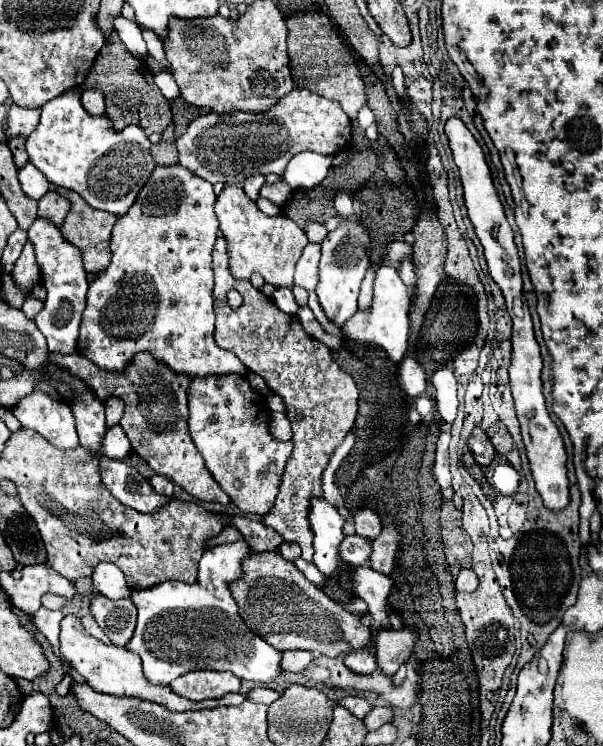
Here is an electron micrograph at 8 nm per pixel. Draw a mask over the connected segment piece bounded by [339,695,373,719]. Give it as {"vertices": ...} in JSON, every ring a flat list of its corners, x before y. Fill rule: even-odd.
{"vertices":[[351,695,351,697,345,697,339,701,341,705,345,705,347,709,351,709,351,713,355,713,359,719,363,719,371,709,373,705,369,703,369,699,365,699,363,695]]}

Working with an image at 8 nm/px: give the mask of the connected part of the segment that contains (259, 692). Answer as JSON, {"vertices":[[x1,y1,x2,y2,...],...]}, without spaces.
{"vertices":[[253,687,247,693,249,701,253,701,253,703,265,703,265,705,271,705,277,697,279,697,279,693,275,689,271,689,271,687]]}

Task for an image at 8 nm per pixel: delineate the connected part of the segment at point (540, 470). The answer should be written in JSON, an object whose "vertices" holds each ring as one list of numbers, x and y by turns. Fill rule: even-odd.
{"vertices":[[509,367,509,383,511,383,515,411,517,411,517,419,521,423,521,435,523,435,523,443,527,449,535,487,539,491,539,495,543,497,545,507,557,511,569,503,569,481,567,481,567,467,565,467,567,453,565,453,561,433,559,433,557,425,551,421,549,411,545,407,541,369,543,367]]}

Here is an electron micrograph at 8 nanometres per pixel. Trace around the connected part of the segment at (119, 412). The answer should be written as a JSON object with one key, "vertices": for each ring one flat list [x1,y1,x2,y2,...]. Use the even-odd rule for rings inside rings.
{"vertices":[[111,395,109,401,107,401,107,407,105,407,105,417,107,417,107,427,113,427,121,421,123,417,123,411,125,411,125,403,117,397,117,395]]}

